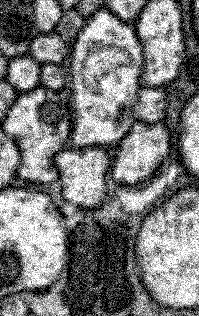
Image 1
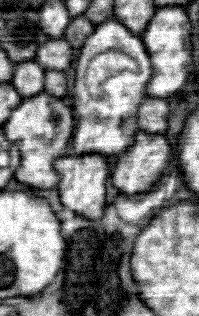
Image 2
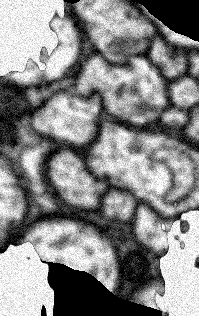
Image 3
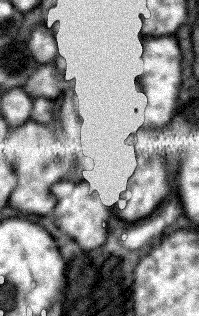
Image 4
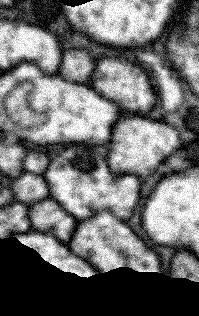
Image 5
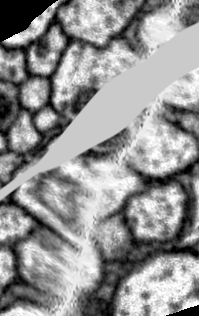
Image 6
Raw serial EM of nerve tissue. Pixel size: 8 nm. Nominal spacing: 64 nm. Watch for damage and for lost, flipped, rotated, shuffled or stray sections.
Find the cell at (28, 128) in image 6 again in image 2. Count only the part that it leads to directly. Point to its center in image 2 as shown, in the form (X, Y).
(56, 55)

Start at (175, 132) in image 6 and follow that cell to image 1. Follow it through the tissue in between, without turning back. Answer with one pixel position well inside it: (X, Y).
(83, 173)

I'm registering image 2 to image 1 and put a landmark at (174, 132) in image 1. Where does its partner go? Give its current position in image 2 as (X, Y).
(175, 141)

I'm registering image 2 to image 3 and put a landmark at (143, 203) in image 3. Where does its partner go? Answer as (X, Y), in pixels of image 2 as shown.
(147, 94)

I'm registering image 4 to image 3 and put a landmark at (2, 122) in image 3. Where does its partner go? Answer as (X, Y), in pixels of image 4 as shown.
(102, 273)

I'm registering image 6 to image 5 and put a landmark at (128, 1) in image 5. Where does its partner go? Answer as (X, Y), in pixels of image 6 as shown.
(178, 298)

